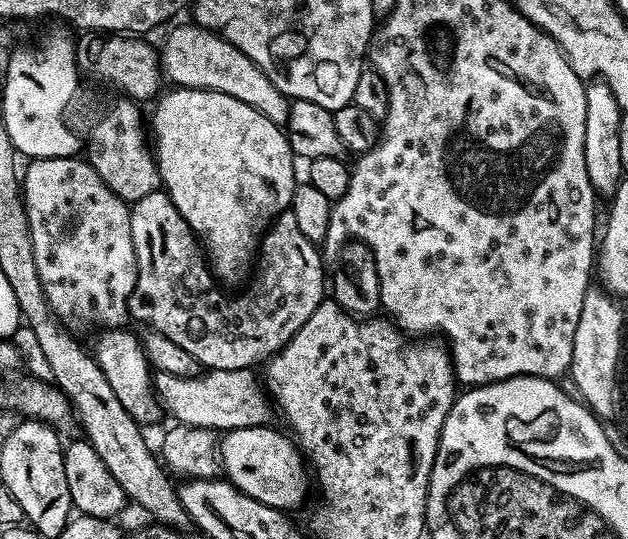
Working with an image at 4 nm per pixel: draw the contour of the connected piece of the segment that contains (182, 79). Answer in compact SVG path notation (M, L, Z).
M174 24L165 42L159 45L164 80L173 87L219 91L223 95L231 95L231 99L239 99L239 103L255 107L259 115L267 115L271 123L283 127L287 123L290 98L278 91L263 70L251 59L247 59L247 55L243 55L243 51L239 51L239 47L235 47L228 39L199 24L188 24Z

